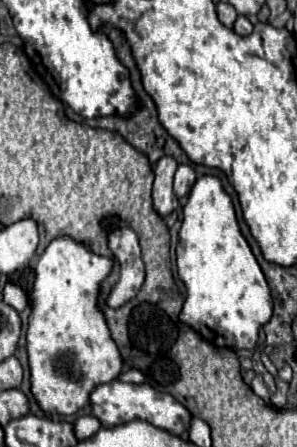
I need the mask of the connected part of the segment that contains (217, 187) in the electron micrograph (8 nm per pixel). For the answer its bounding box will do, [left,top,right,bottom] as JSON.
[176,176,272,348]

